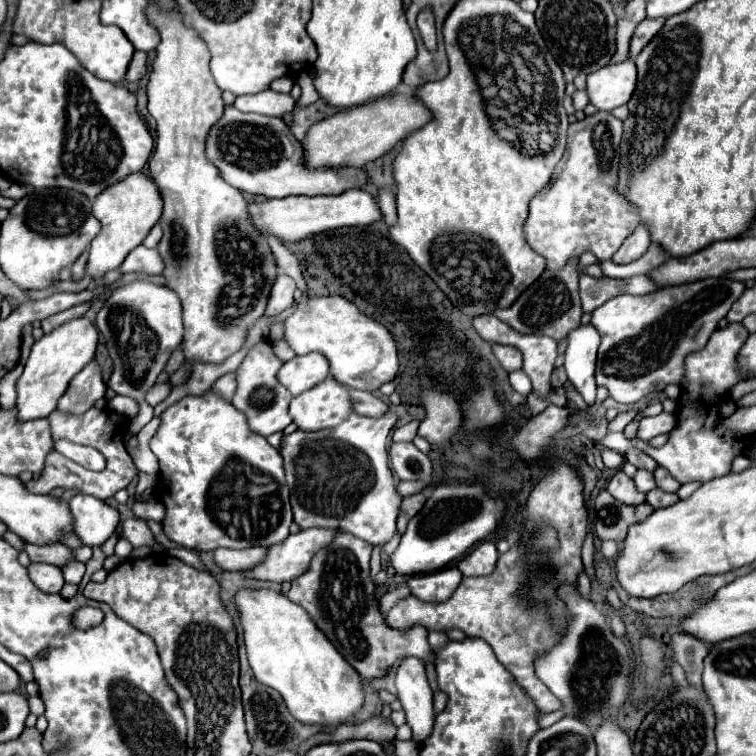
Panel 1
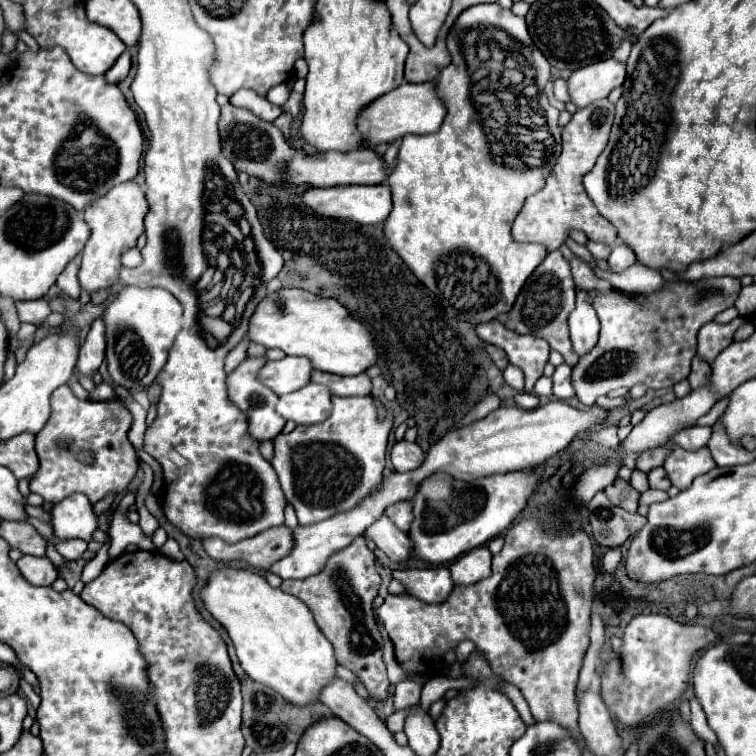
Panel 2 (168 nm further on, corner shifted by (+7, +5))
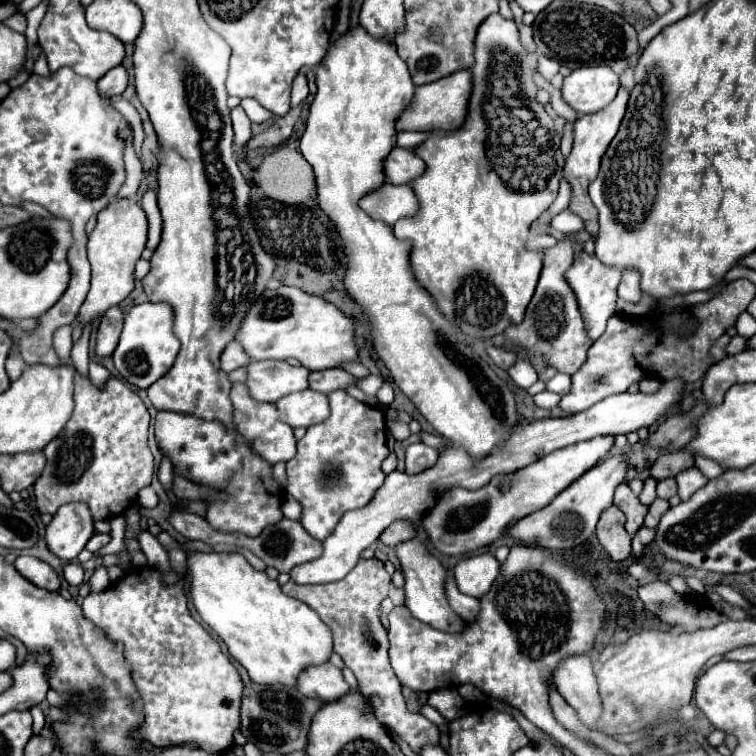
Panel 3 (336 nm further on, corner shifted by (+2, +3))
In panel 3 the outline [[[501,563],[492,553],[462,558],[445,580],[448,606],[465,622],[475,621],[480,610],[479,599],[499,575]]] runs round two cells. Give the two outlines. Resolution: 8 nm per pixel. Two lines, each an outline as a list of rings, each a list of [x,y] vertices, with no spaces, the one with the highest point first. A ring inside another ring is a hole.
[[[484,553],[462,558],[451,575],[460,593],[479,600],[492,588],[500,567],[501,563],[497,561],[495,555]]]
[[[449,574],[445,580],[445,594],[448,606],[450,606],[457,615],[465,620],[465,622],[475,621],[480,610],[479,600],[460,593],[457,589],[455,579]]]

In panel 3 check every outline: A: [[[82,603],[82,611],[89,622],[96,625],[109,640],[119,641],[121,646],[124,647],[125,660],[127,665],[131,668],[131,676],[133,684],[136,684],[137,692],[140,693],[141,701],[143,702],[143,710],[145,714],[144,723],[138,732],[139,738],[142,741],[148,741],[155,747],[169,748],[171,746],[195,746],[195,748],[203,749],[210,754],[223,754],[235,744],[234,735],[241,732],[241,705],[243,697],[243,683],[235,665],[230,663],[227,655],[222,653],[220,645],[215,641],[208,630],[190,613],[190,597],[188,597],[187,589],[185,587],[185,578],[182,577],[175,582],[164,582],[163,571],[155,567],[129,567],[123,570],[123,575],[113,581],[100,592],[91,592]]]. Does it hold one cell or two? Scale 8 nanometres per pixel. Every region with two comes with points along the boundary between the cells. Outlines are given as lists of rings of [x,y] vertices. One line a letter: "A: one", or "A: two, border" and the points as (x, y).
A: one

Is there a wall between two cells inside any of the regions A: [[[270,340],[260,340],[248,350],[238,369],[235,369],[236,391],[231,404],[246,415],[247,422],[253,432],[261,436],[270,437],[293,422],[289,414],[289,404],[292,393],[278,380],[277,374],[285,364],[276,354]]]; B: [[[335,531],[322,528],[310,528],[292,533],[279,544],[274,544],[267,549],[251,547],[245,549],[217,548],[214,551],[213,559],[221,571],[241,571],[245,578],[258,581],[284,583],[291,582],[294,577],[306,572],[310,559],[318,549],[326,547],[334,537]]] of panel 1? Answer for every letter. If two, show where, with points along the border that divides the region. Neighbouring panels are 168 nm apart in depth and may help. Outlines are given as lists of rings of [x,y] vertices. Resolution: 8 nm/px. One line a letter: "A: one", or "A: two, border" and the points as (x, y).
A: one
B: two, border (266, 549), (263, 557), (258, 562), (242, 572)

